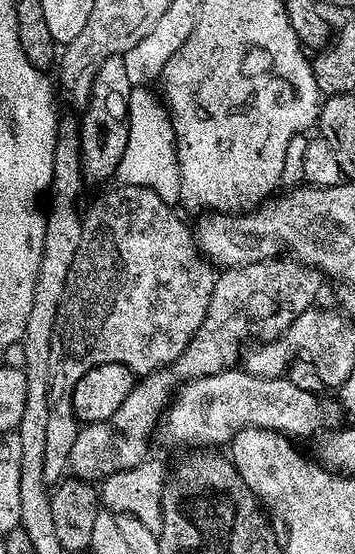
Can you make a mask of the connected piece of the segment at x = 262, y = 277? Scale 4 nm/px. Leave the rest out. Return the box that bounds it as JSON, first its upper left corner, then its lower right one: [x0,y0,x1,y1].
[69,257,325,481]

